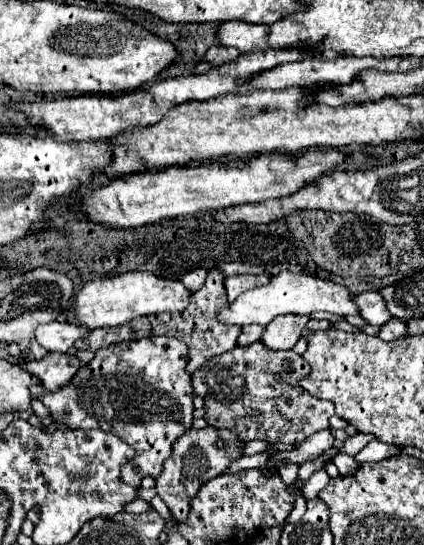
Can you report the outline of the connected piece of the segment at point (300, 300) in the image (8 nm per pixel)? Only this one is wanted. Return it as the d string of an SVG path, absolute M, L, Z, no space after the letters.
M282 271L282 273L274 275L268 285L250 289L246 293L242 293L236 301L232 301L228 305L228 309L224 309L220 313L220 321L228 323L228 325L242 325L242 327L250 325L250 323L268 325L278 315L288 315L288 313L310 315L316 311L326 311L326 313L334 313L340 317L360 315L360 309L354 303L354 297L348 287L332 283L328 279L318 279L312 275L294 275L290 271Z

